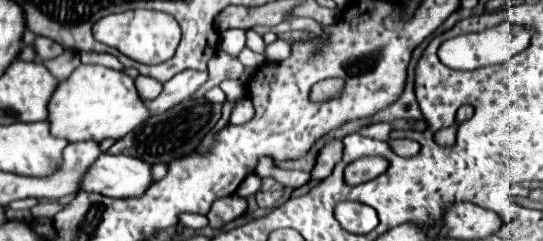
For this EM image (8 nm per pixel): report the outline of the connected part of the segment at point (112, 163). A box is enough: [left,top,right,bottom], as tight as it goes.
[80,153,155,198]

